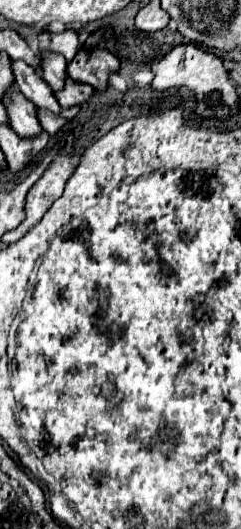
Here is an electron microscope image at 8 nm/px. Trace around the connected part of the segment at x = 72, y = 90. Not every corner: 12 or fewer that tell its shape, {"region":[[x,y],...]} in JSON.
{"region":[[71,81],[55,99],[63,109],[71,105],[81,105],[91,95],[91,85]]}

